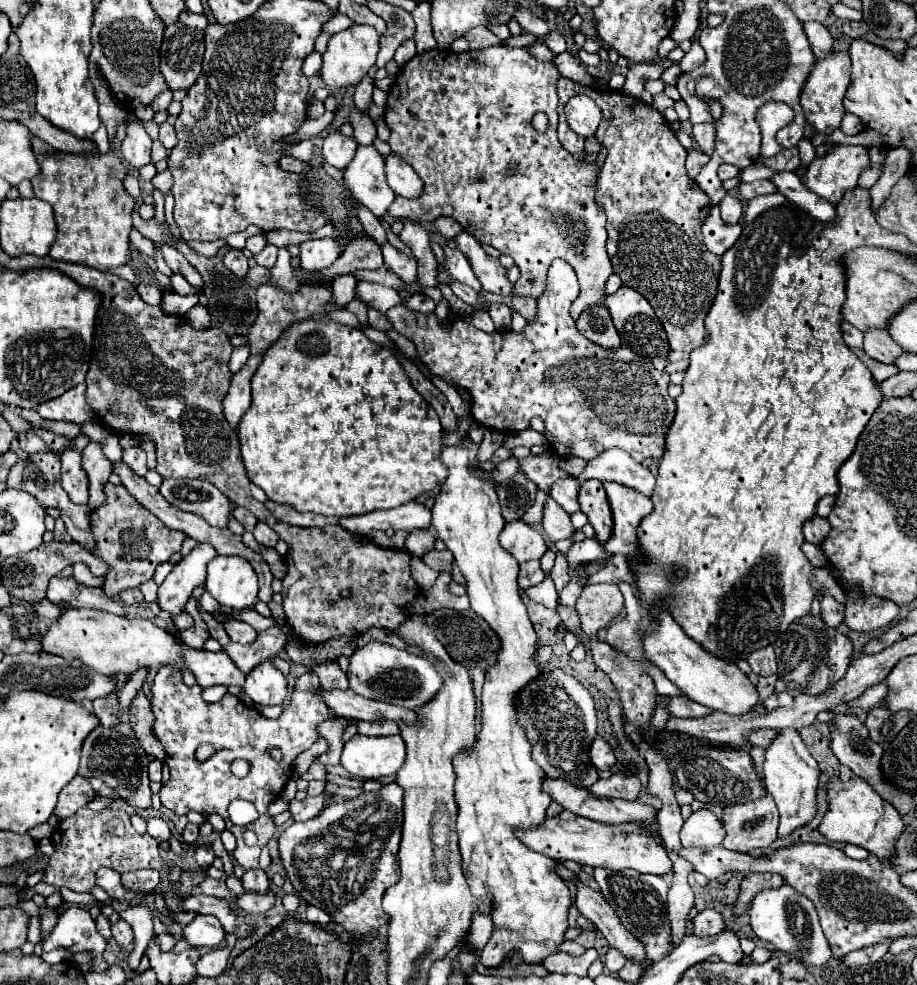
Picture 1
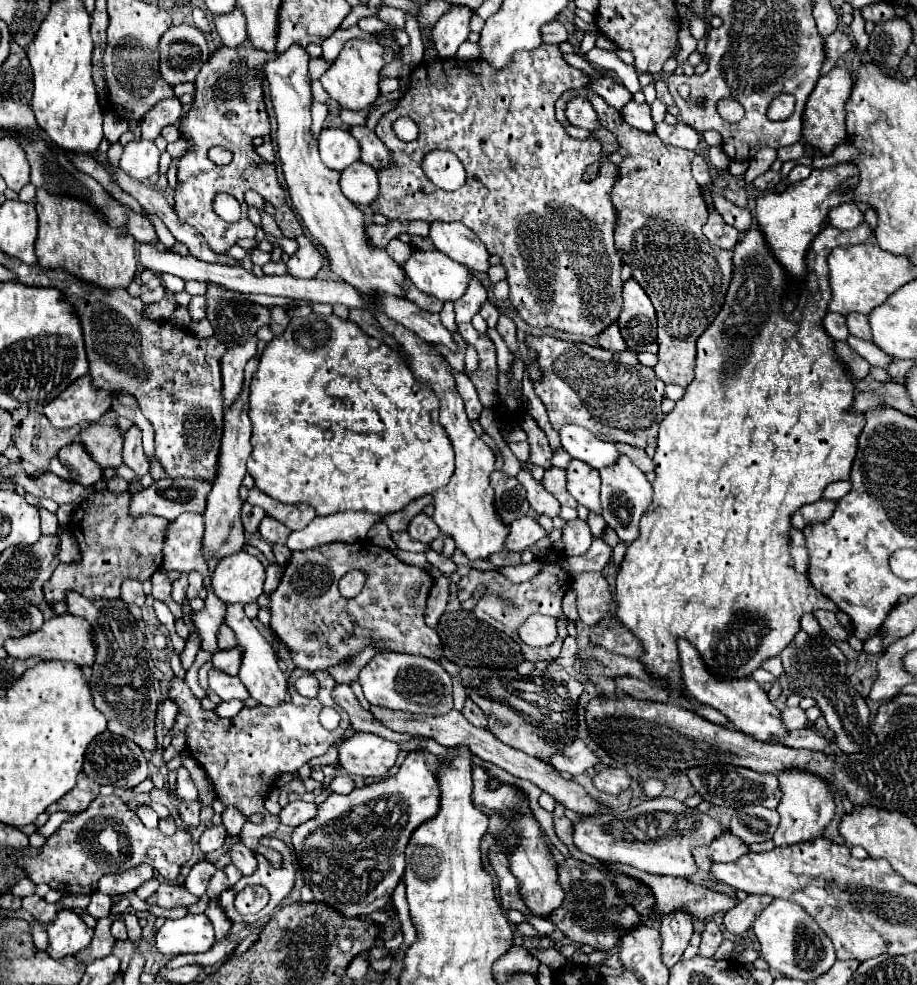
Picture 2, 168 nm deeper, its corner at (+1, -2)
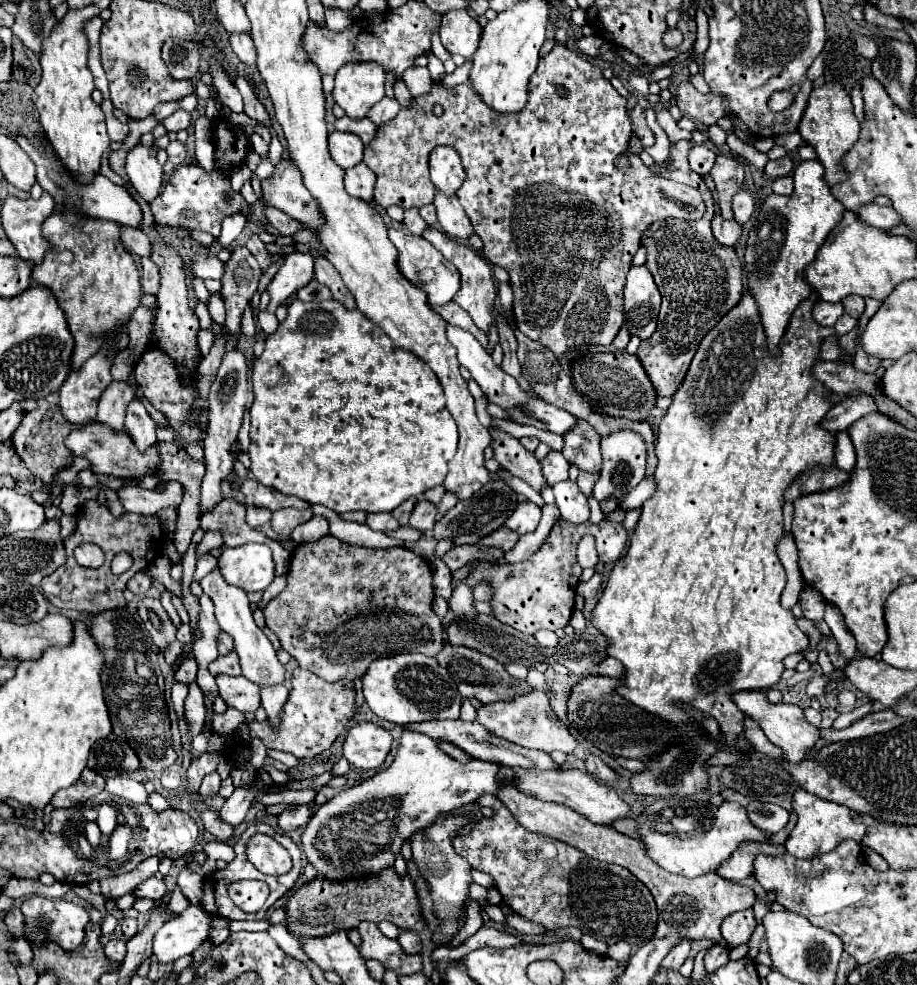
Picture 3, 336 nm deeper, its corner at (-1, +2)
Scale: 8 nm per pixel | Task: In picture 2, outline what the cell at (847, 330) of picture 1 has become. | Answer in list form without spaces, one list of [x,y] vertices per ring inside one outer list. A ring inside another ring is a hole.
[[[827,313],[823,319],[823,327],[835,341],[847,341],[847,337],[849,337],[847,321],[839,313]]]

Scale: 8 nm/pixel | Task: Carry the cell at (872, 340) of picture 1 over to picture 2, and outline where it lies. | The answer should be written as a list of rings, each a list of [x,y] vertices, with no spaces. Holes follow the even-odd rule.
[[[851,313],[847,317],[847,327],[851,331],[851,335],[859,337],[859,339],[865,339],[865,341],[871,341],[871,331],[869,331],[869,321],[865,315],[859,315],[859,313]]]

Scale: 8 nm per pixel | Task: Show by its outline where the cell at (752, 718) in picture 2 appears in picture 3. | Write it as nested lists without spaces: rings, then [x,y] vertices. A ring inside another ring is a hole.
[[[741,691],[741,693],[735,693],[733,695],[733,701],[737,703],[737,707],[749,715],[751,719],[755,719],[759,723],[759,727],[763,729],[763,733],[769,737],[771,743],[775,743],[783,753],[785,757],[791,761],[791,763],[799,763],[803,761],[813,749],[815,749],[815,743],[819,741],[819,727],[811,725],[805,715],[803,715],[803,709],[797,707],[797,705],[785,705],[785,703],[779,703],[779,705],[771,705],[767,699],[765,699],[765,693],[763,691]]]

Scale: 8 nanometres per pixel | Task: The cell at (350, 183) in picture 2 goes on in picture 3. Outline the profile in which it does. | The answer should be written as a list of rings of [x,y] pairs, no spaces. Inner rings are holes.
[[[365,163],[345,169],[345,189],[351,197],[371,201],[373,187],[375,187],[375,173]]]

